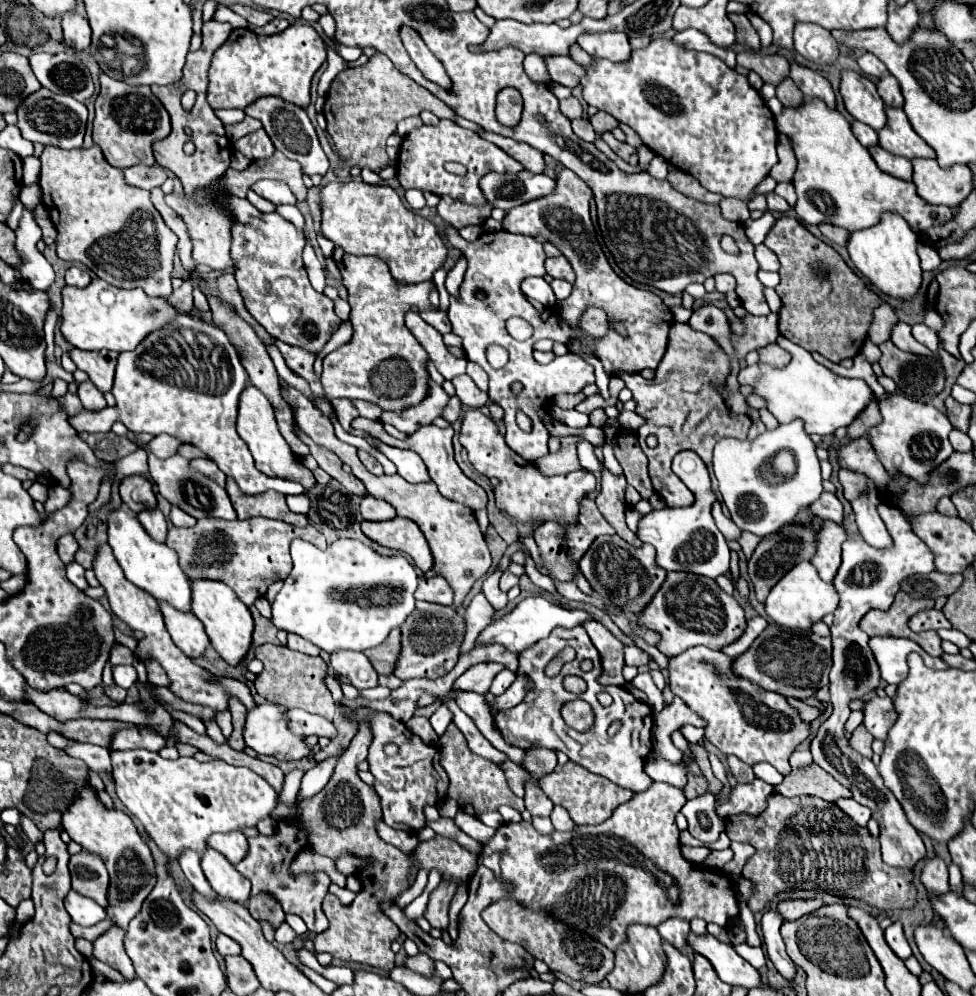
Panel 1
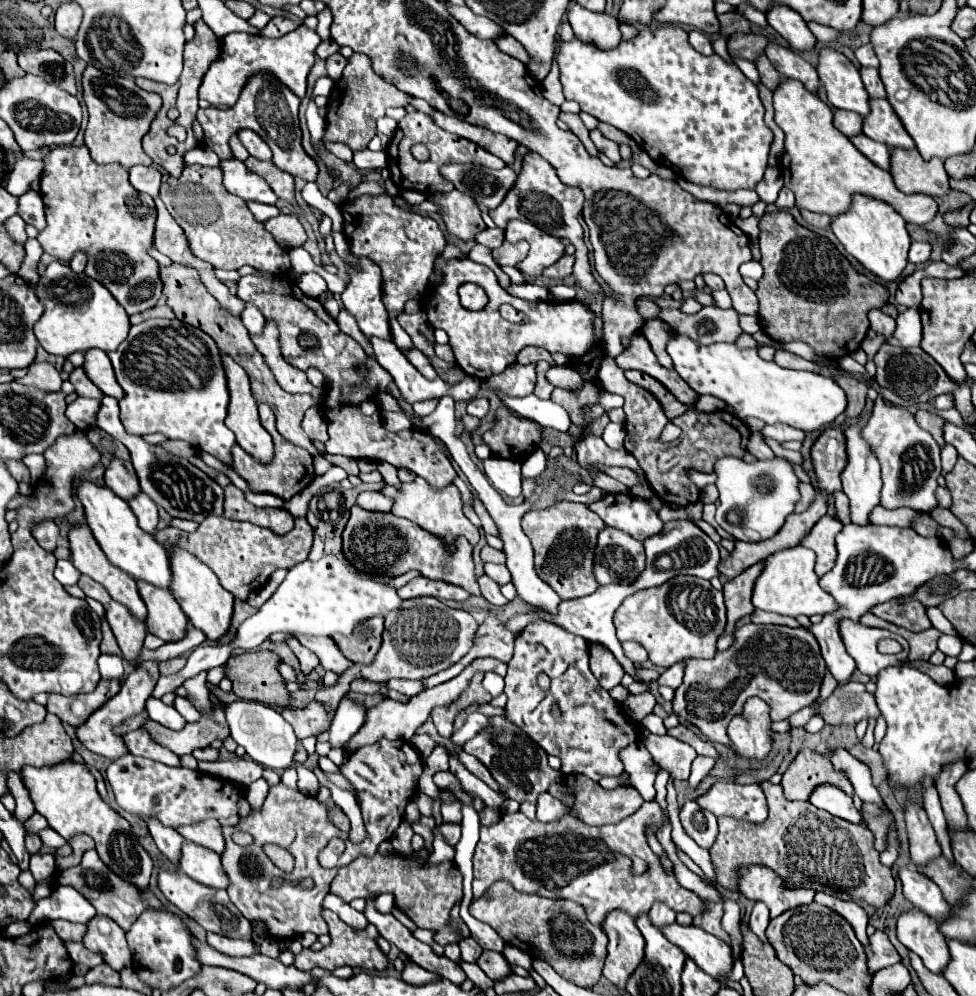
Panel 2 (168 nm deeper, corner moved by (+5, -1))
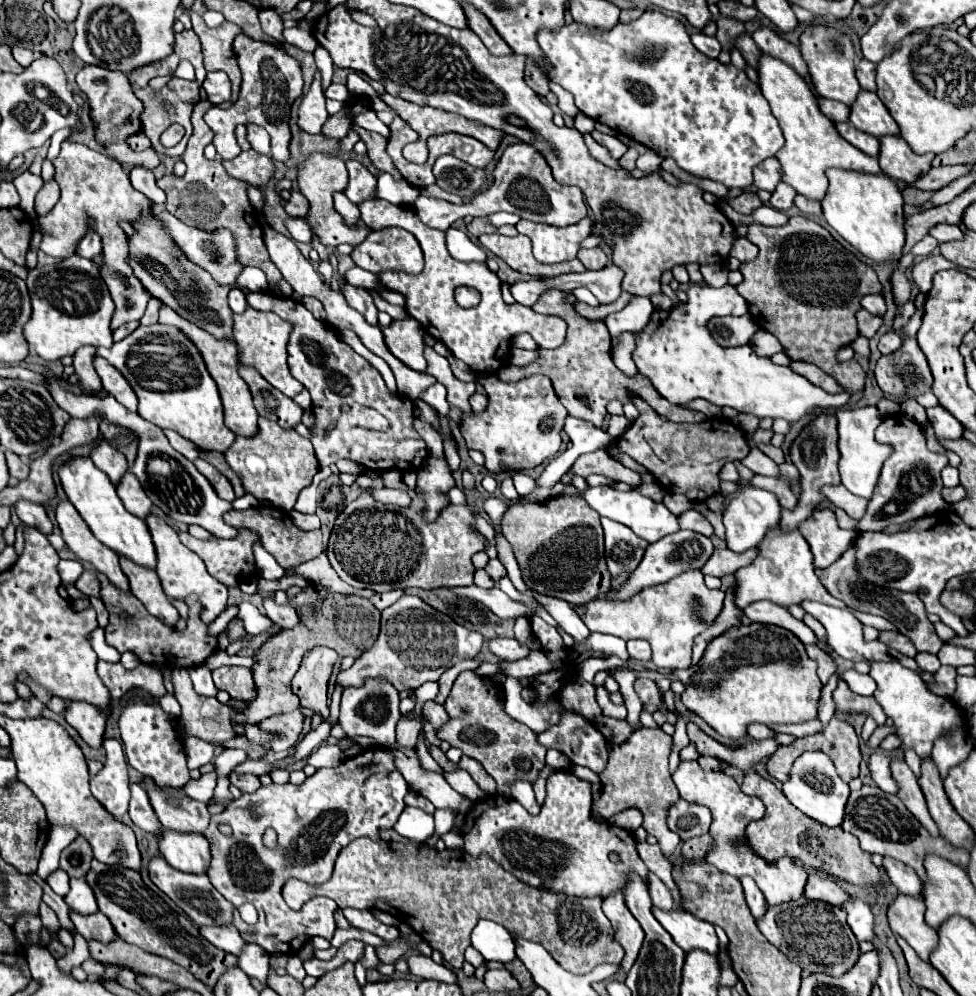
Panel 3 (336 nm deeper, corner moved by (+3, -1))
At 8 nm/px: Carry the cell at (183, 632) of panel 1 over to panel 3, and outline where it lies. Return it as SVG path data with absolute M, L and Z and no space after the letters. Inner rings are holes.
M119 556L121 570L129 578L131 592L141 600L141 604L147 608L147 612L159 620L163 620L169 626L175 626L179 620L177 610L171 606L169 598L165 596L161 582L151 568L141 568L139 564L133 564L133 560L125 560L125 556Z

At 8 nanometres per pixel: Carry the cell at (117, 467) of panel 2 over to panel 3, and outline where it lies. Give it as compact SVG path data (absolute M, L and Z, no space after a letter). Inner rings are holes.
M101 440L101 442L91 450L89 458L91 458L91 460L95 462L95 466L101 468L113 482L117 482L117 480L123 476L125 468L127 468L125 456L123 456L119 450L115 450L113 446L109 446L107 440Z

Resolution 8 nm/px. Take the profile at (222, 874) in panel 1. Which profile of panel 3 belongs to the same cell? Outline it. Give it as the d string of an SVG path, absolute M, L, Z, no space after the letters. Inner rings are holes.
M161 830L157 836L159 852L169 866L181 872L205 874L209 866L209 842L199 832L173 832Z

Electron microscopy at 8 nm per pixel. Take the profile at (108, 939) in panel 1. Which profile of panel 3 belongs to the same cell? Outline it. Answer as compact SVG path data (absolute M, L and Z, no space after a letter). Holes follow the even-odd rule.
M69 910L69 918L75 926L75 930L85 938L85 940L99 940L99 942L109 942L109 940L115 940L117 934L109 922L109 918L101 912L95 912L95 914L89 914L89 916L81 916L73 910Z

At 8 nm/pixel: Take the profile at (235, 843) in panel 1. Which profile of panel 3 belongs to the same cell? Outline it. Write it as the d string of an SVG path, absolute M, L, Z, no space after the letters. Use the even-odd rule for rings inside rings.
M147 790L149 802L157 814L157 820L169 830L179 832L203 832L209 826L209 810L207 804L197 802L193 798L181 798L179 806L171 804L161 790Z

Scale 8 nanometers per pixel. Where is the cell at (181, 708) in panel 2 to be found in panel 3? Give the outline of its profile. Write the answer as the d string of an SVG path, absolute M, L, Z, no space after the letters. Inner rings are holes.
M165 694L165 696L161 696L161 698L159 698L159 704L161 704L161 708L163 708L165 712L169 712L169 714L175 714L175 716L181 714L179 702L175 700L173 694Z

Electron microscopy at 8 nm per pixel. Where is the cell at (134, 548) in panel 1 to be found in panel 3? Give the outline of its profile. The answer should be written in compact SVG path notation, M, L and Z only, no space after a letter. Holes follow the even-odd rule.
M77 456L77 458L71 458L69 462L65 462L59 468L59 480L61 480L61 486L67 494L67 498L77 508L77 512L87 522L89 530L95 534L97 540L101 540L105 546L109 546L117 554L127 556L129 560L133 560L141 566L155 568L157 556L155 556L155 546L153 546L147 524L141 518L133 516L131 512L125 510L125 506L121 504L119 496L115 492L115 484L103 476L103 472L91 462L91 458Z

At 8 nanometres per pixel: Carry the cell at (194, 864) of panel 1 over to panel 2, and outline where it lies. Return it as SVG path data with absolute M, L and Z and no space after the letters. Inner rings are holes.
M147 820L149 832L157 844L157 848L175 864L175 868L179 868L179 848L183 846L183 836L179 836L179 832L175 828L165 828L161 822L157 820Z

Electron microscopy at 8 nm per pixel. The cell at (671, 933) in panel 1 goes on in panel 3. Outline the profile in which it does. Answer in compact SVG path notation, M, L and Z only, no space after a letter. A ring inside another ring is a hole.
M649 872L647 876L647 886L649 886L649 894L651 894L651 900L657 908L661 910L671 910L673 908L673 896L669 892L669 888L655 876Z

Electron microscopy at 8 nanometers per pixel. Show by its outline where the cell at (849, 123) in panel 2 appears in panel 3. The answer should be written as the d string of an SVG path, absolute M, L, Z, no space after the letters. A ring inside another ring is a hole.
M819 98L819 110L833 122L849 120L849 106L845 106L841 102L833 102L829 98Z

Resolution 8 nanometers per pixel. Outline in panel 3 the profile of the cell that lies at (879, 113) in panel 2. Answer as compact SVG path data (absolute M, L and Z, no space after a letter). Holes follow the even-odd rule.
M861 90L855 102L849 106L849 110L851 110L849 122L861 132L869 132L875 138L887 136L887 134L893 134L893 136L899 134L897 122L891 118L885 104L879 100L875 92Z

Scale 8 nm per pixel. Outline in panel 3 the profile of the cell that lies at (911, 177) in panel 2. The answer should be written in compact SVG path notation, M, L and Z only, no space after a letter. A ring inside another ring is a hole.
M883 136L879 138L879 166L881 172L893 180L915 182L921 174L931 168L935 154L915 154L901 136Z

